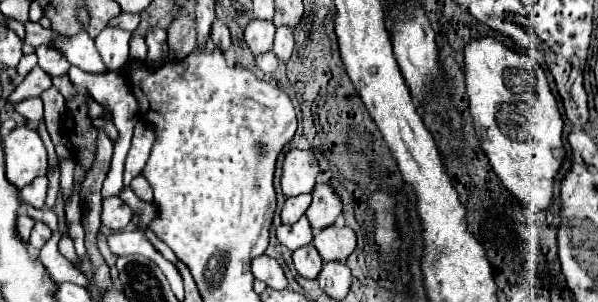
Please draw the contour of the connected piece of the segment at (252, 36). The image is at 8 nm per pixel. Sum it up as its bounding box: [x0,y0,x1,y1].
[245,19,275,55]

